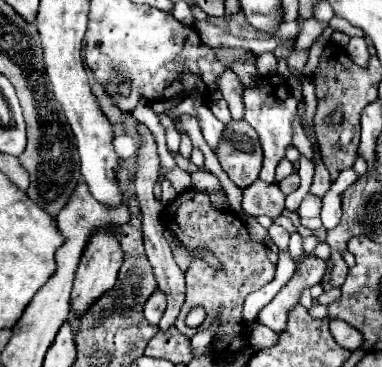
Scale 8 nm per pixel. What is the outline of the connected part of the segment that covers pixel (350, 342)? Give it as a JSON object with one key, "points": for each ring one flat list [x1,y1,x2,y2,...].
{"points":[[332,320,330,322,330,332,332,332,334,340,348,350,356,350,356,348,362,346,362,334,342,320]]}

